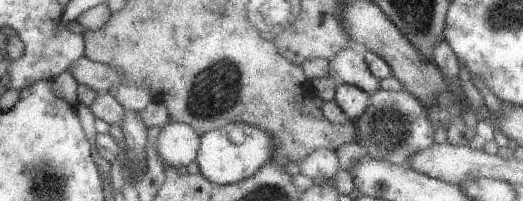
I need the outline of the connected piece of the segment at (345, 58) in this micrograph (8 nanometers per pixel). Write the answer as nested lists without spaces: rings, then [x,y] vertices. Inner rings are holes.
[[[350,46],[343,51],[337,51],[337,55],[327,59],[329,73],[343,84],[359,87],[365,94],[379,91],[380,81],[377,80],[367,68],[364,59],[364,49]]]

